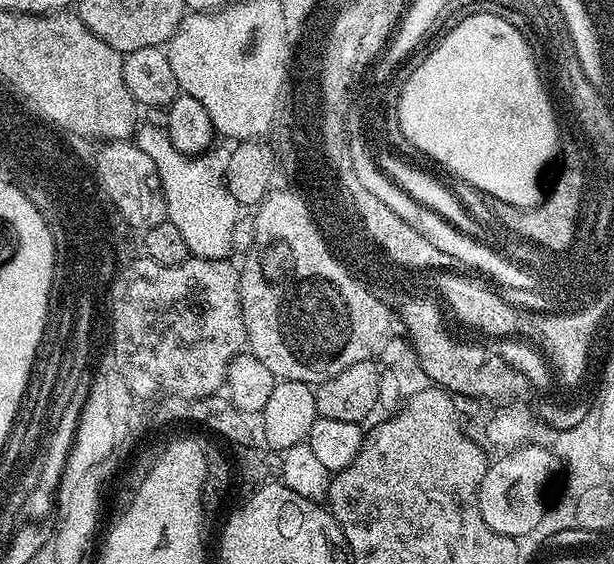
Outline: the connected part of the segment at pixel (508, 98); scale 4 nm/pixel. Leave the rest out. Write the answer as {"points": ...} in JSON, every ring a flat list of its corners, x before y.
{"points":[[478,13,472,17,466,17,465,20,446,31,443,38,433,47,431,54,426,56,422,64,414,70,414,74,410,74,410,78,402,86,398,102,398,122,402,134,433,165,439,166,441,169,449,168,457,176,457,178,455,177,457,181,469,184,477,193,483,193,485,197,493,196,515,208,535,207,542,200,540,171,543,170,544,163,552,155,557,155,562,137,561,130,556,129,556,116,552,113,551,102,548,101,549,89,546,84,546,89,544,89,544,84,540,81,540,68,536,65,536,59,538,59,537,53,528,44,528,39,505,18,495,16,493,13]]}

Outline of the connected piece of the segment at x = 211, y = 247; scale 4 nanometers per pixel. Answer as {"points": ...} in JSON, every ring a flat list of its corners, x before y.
{"points":[[143,123,134,137,138,148,156,164,166,213,181,231,189,255,201,260,227,259,234,250,232,231,240,215,240,205,225,180,230,151,214,146,196,156,183,155,170,142,167,131,152,124]]}

